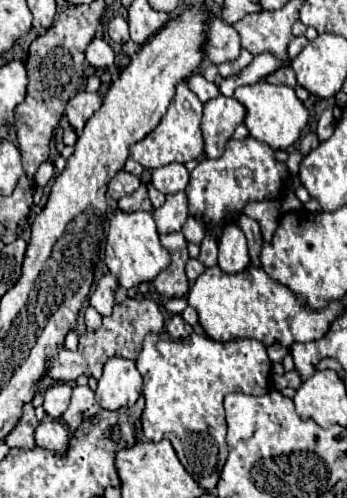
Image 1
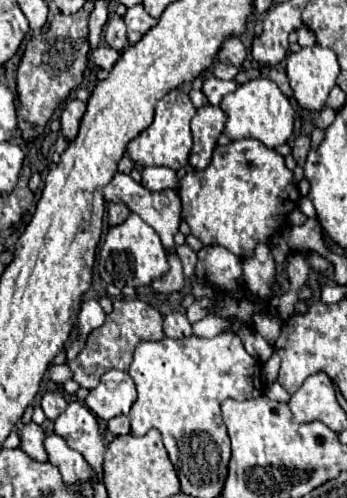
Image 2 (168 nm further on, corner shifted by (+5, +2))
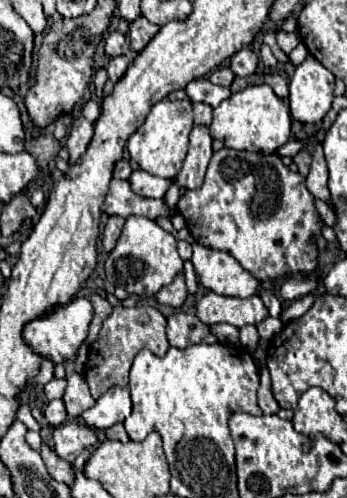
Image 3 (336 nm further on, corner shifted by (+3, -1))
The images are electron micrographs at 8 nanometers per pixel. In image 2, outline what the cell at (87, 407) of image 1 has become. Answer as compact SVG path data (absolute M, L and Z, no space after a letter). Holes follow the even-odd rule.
M70 402L66 412L62 412L54 420L54 432L66 440L72 450L78 450L94 470L98 478L102 478L102 456L104 456L104 438L98 428L96 416L80 402Z

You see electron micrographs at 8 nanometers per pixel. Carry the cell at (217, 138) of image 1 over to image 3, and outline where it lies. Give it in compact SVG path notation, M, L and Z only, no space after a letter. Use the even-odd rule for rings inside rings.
M194 125L190 133L190 149L184 161L182 171L174 177L174 181L184 189L196 189L202 185L208 161L212 157L212 137L208 127Z

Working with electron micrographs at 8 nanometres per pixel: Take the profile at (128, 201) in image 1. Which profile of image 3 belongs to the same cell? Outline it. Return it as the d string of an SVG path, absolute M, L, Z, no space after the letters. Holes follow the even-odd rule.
M112 215L112 217L108 219L108 223L106 223L106 227L104 227L104 235L102 235L102 245L104 245L106 253L110 253L110 251L114 249L116 241L118 241L118 237L120 237L120 231L122 231L122 227L124 227L124 223L126 223L126 219L124 219L124 217L118 217L118 215Z

